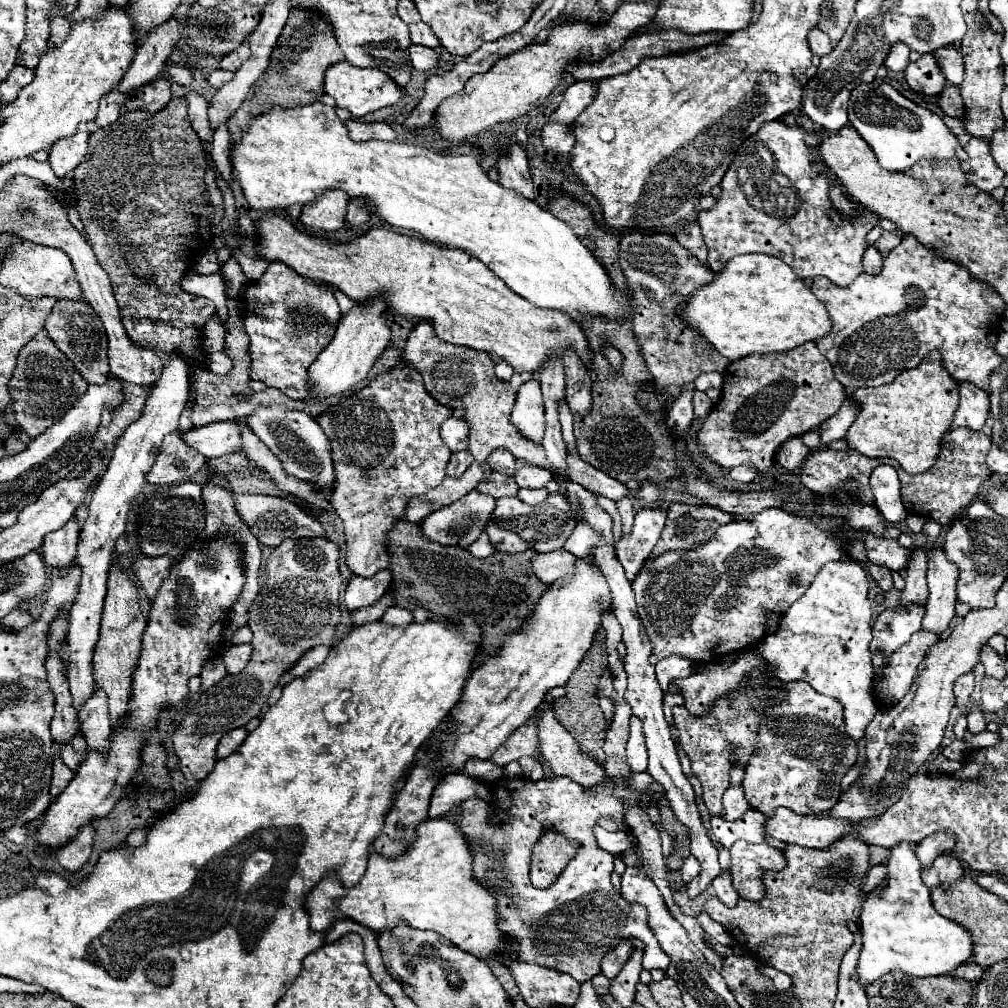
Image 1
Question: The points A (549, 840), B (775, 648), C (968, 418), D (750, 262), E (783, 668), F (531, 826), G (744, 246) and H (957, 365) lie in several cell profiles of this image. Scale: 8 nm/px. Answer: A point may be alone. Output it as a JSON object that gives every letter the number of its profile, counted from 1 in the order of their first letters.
{"A":1,"B":2,"C":3,"D":4,"E":2,"F":5,"G":6,"H":7}

